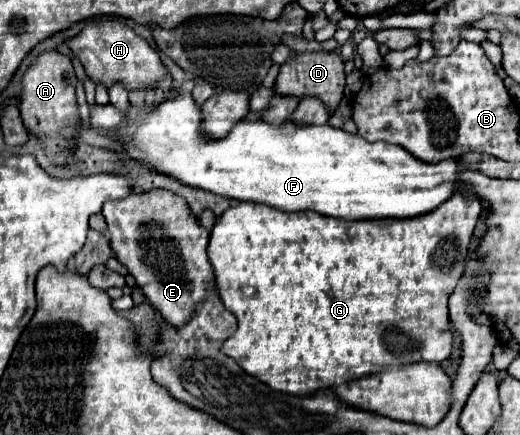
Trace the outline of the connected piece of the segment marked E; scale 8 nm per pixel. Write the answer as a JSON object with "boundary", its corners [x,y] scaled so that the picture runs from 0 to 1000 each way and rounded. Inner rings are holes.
{"boundary":[[[288,437],[212,460],[200,469],[196,492],[208,515],[212,566],[223,593],[246,611],[304,722],[331,749],[350,749],[396,671],[412,662],[412,630],[396,584],[400,533],[385,524],[362,469],[319,437]]]}

